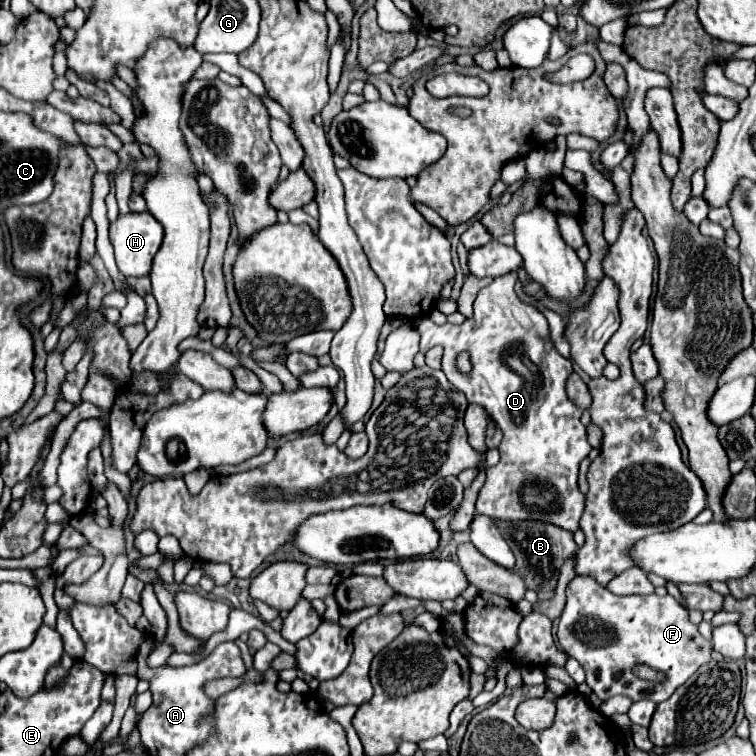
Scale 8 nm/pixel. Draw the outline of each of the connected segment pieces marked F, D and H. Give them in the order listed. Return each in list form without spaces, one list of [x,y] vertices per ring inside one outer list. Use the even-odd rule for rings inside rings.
[[[576,576],[566,588],[566,606],[558,624],[558,644],[570,658],[576,658],[582,664],[582,668],[586,670],[586,684],[602,702],[616,694],[628,696],[634,702],[644,698],[652,702],[664,702],[702,664],[712,660],[712,642],[698,632],[698,626],[690,622],[688,612],[676,602],[676,598],[672,598],[670,594],[668,596],[658,596],[658,594],[614,596],[590,576]],[[640,662],[656,670],[662,670],[666,674],[666,682],[654,684],[636,678],[632,674],[632,668]]]
[[[510,272],[506,276],[494,278],[490,286],[482,288],[474,302],[474,316],[468,318],[462,326],[438,326],[430,318],[424,318],[416,326],[416,330],[420,332],[420,352],[424,354],[424,351],[428,351],[432,346],[442,344],[442,370],[448,376],[448,380],[456,386],[456,390],[464,392],[468,402],[484,406],[494,424],[504,434],[498,446],[500,462],[494,468],[488,468],[486,484],[478,494],[476,512],[508,522],[528,518],[552,522],[562,530],[576,532],[580,528],[580,516],[584,510],[584,494],[578,490],[578,464],[592,450],[592,446],[586,440],[586,428],[580,422],[584,410],[580,406],[574,406],[574,402],[570,402],[564,390],[566,378],[572,372],[572,362],[556,352],[550,340],[550,330],[544,314],[538,312],[534,306],[520,302],[520,298],[514,292],[516,278],[516,272]],[[462,350],[470,352],[470,360],[474,366],[470,376],[462,376],[454,368],[454,356]]]
[[[130,212],[124,216],[120,214],[116,222],[110,224],[110,242],[114,246],[118,270],[124,276],[146,276],[150,272],[152,258],[158,252],[158,246],[162,246],[162,224],[150,212]]]

